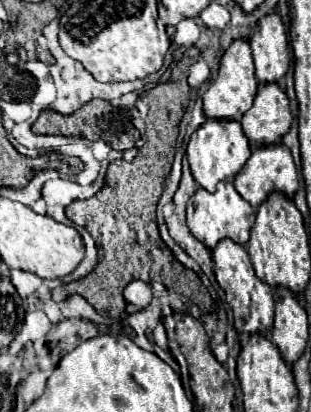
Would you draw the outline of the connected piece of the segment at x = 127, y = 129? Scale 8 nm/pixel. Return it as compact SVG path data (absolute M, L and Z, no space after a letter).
M93 99L93 101L85 103L79 111L75 111L71 115L61 115L57 111L43 111L37 117L37 121L33 123L33 133L39 133L39 135L73 135L73 137L85 137L89 141L101 139L117 151L125 151L125 149L135 147L137 139L139 139L139 131L133 127L129 113L121 113L119 107L113 107L101 99Z

